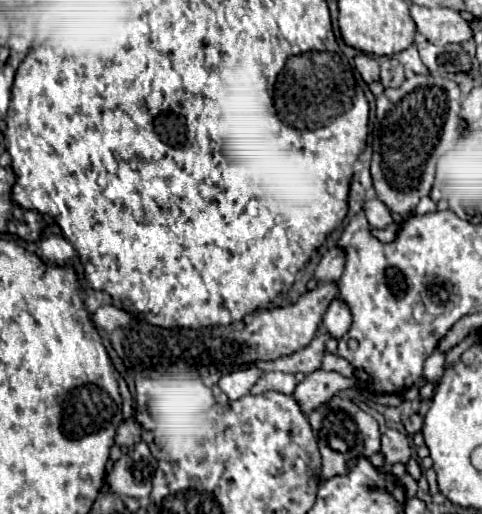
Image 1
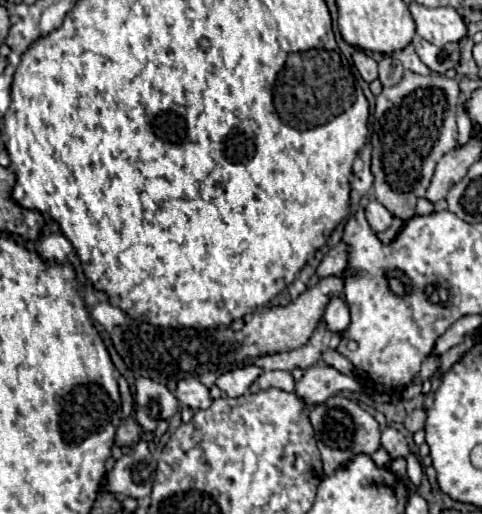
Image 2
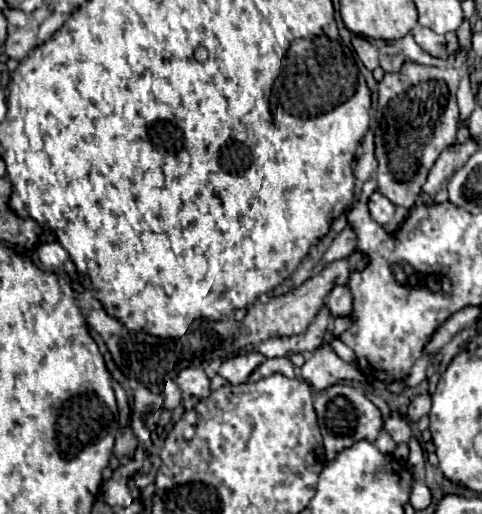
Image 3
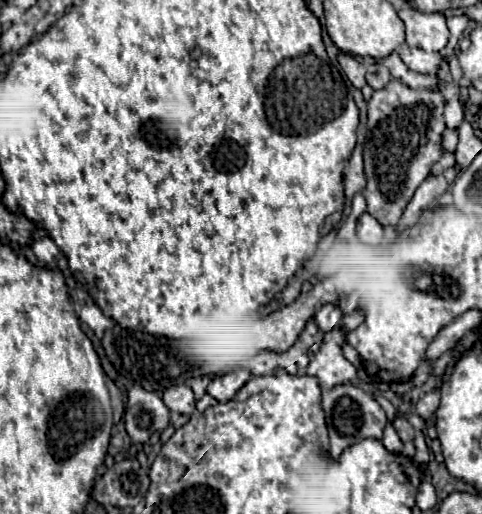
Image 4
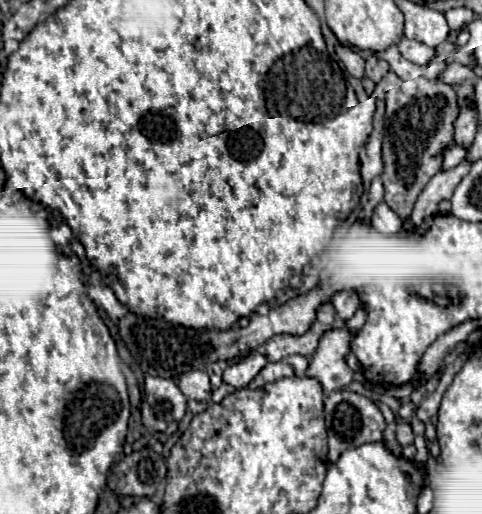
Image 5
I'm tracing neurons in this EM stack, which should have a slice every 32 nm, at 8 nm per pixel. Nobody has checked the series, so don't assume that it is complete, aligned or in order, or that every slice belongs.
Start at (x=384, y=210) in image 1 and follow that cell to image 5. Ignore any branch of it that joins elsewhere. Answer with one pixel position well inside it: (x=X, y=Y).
(x=385, y=222)

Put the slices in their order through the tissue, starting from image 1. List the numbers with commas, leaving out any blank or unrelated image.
1, 2, 3, 4, 5

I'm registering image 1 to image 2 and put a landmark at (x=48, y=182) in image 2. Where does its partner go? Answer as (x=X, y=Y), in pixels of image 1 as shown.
(x=48, y=182)

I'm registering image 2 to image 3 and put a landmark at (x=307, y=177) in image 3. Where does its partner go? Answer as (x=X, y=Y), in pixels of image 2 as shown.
(x=304, y=188)

